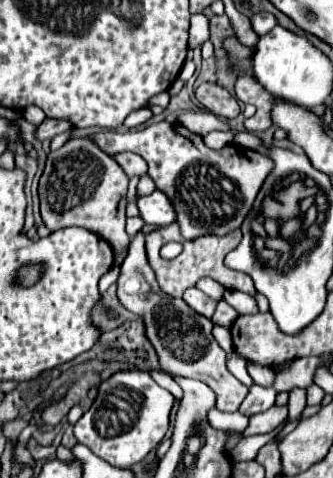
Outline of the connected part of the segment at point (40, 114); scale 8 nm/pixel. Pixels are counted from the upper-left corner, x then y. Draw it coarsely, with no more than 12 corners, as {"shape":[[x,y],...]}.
{"shape":[[34,105],[26,107],[22,115],[30,123],[40,125],[46,119],[44,111]]}

